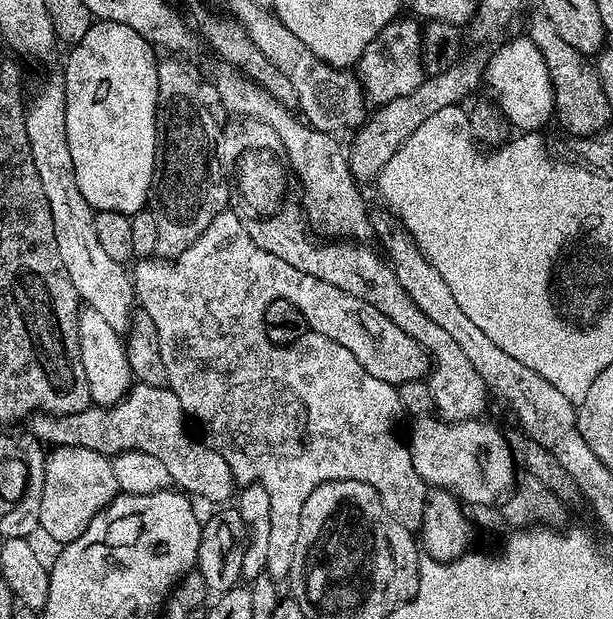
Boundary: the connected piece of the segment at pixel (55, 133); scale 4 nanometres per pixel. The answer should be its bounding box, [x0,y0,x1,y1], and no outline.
[26,75,136,334]

